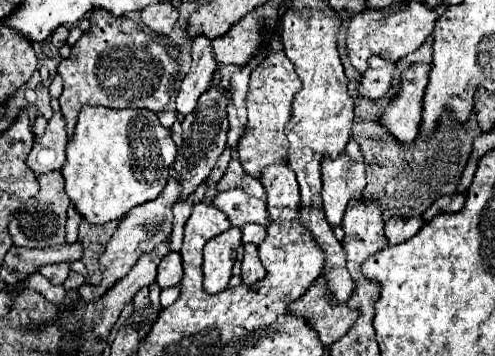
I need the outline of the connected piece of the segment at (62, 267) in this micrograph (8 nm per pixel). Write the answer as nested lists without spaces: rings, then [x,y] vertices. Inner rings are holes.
[[[61,262],[61,264],[47,264],[47,266],[41,266],[39,272],[51,282],[51,284],[63,284],[67,274],[69,274],[69,264],[67,262]]]

